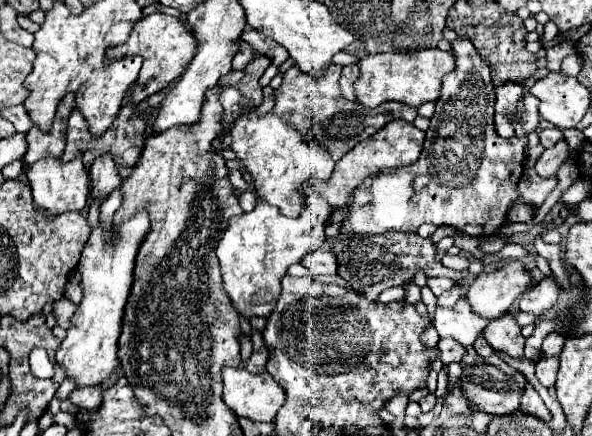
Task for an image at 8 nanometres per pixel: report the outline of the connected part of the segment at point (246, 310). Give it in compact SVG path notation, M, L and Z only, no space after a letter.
M257 196L257 206L251 212L243 212L229 220L229 228L217 246L217 258L221 264L223 286L239 314L269 316L281 292L281 278L287 268L301 262L309 252L317 250L325 238L325 222L333 210L325 208L309 196L305 210L299 218L285 218L279 208L269 206Z

